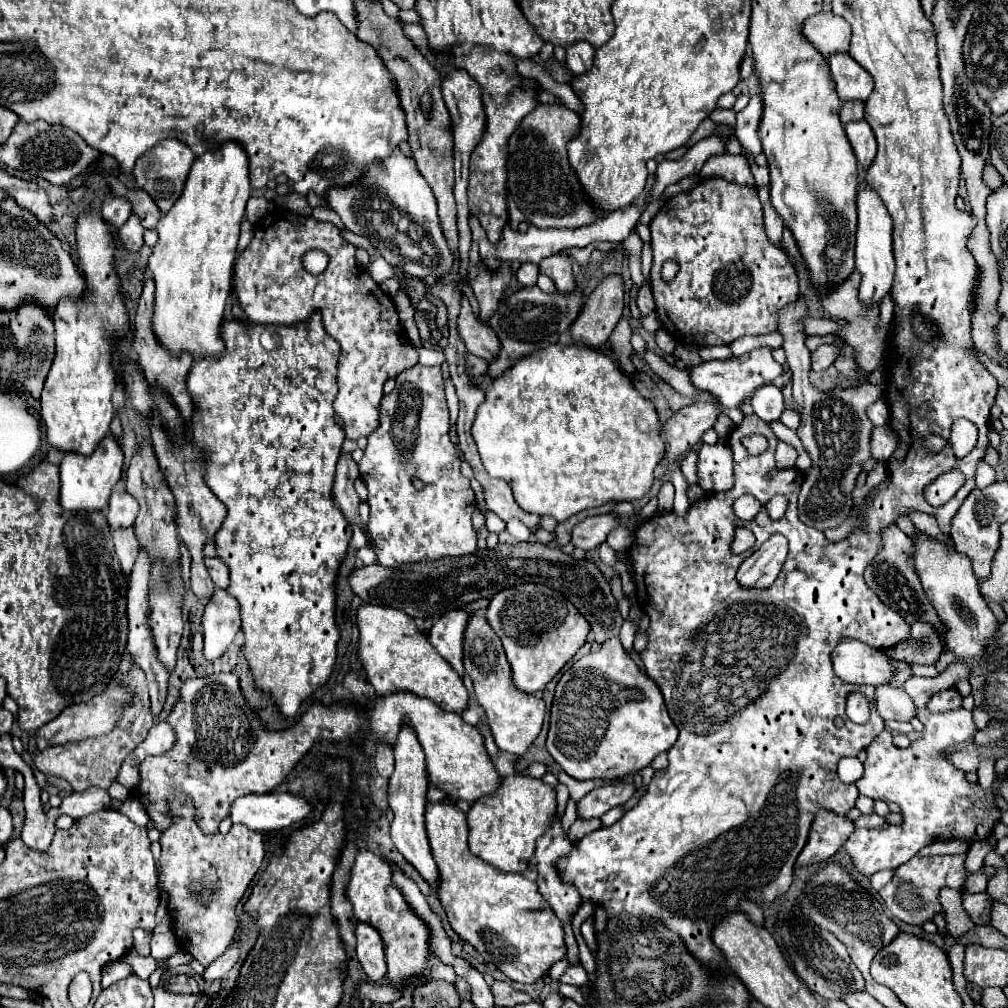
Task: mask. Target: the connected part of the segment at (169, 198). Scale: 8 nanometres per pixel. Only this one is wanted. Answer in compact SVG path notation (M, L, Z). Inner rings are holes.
M167 139L167 141L161 141L159 145L155 145L155 149L143 153L143 157L139 157L139 161L135 163L133 175L137 179L137 185L151 195L151 199L157 203L157 207L163 215L181 197L193 161L195 161L195 155L187 149L187 145L181 145L181 141Z

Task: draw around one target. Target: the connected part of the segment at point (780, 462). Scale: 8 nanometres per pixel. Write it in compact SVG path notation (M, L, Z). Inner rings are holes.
M779 439L779 443L777 443L777 457L775 457L775 461L777 461L777 469L793 467L793 465L795 465L795 459L797 459L795 449L793 449L791 445L787 445L785 441Z

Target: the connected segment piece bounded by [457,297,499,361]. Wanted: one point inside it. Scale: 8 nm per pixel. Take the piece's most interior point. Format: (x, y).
(480, 340)

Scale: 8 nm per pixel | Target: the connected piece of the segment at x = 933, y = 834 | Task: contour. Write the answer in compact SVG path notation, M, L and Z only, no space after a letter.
M963 707L945 713L931 713L929 709L919 709L917 717L925 725L925 729L923 739L915 741L911 747L895 747L893 735L886 729L867 747L865 773L857 781L859 793L869 795L871 799L897 803L903 815L903 827L885 825L885 829L881 831L857 829L849 835L845 849L857 869L867 877L871 877L875 871L893 869L907 863L919 849L935 843L937 839L983 841L999 819L999 809L995 801L991 801L991 795L983 791L977 783L969 785L965 781L963 771L941 759L945 747L971 741L977 733L971 711Z

